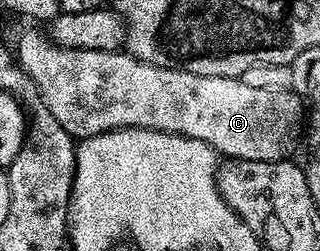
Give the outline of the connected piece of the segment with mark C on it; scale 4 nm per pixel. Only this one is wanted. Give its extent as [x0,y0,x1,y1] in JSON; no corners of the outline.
[16,30,304,162]

